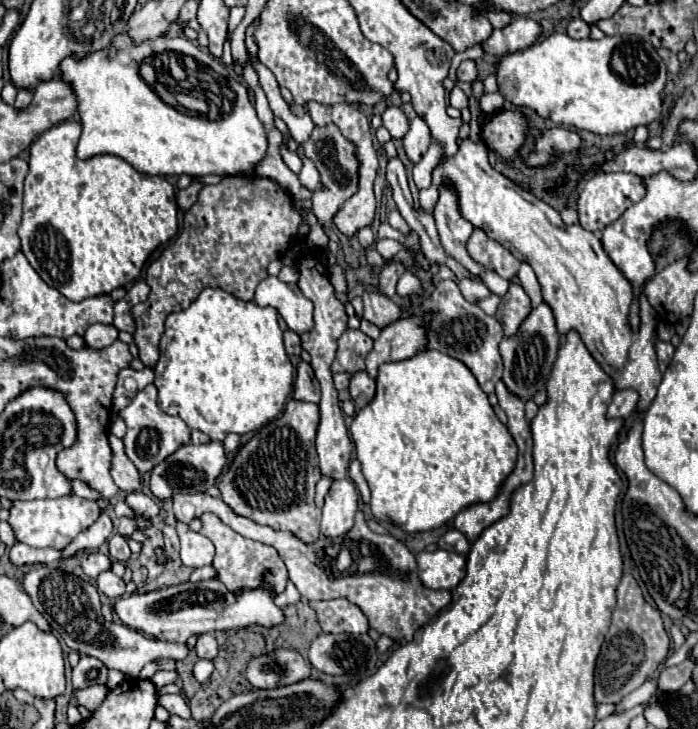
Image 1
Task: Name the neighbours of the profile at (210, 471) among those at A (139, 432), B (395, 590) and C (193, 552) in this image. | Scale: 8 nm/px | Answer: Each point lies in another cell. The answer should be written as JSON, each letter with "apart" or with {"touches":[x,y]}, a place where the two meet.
{"A":{"touches":[169,455]},"B":{"touches":[187,493]},"C":"apart"}

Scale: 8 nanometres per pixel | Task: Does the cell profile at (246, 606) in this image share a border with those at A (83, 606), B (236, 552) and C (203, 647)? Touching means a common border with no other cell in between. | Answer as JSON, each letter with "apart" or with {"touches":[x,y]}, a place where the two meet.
{"A":{"touches":[169,641]},"B":{"touches":[244,588]},"C":{"touches":[205,633]}}

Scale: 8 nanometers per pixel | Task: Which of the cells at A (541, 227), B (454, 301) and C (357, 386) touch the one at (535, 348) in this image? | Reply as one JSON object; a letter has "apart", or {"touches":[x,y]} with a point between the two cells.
{"A":{"touches":[553,318]},"B":{"touches":[501,358]},"C":"apart"}

